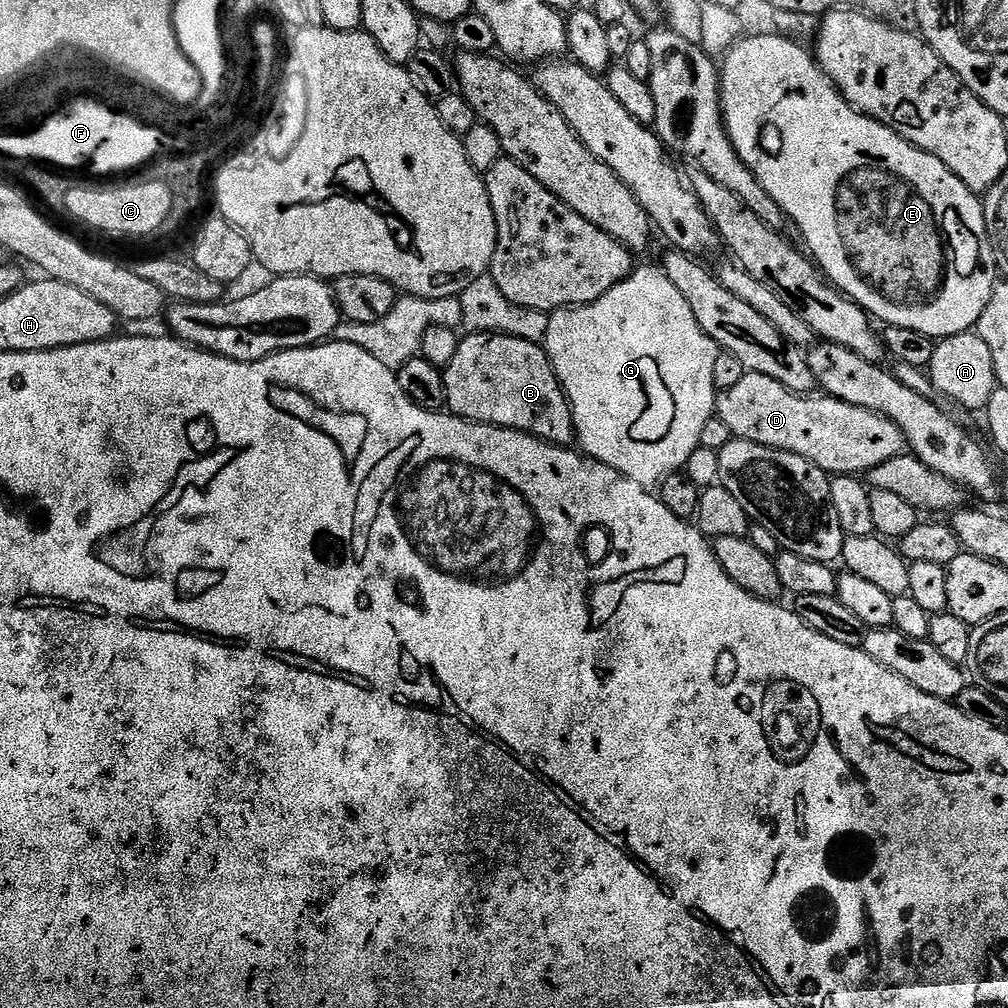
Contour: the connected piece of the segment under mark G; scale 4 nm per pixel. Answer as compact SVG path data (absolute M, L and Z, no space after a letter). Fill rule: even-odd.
M637 267L626 279L618 282L618 286L602 294L602 298L584 304L580 308L560 308L551 313L542 347L550 358L552 368L556 371L556 376L560 379L560 385L563 386L568 399L572 411L572 425L576 431L575 443L587 459L602 462L618 470L626 478L638 482L643 488L652 490L667 476L679 473L687 465L690 454L694 454L694 450L700 447L702 430L716 411L718 393L714 386L714 362L722 349L704 333L702 326L698 326L698 318L694 318L686 298L682 298L682 293L676 289L674 282L670 282L670 278L666 278L666 274L659 267Z

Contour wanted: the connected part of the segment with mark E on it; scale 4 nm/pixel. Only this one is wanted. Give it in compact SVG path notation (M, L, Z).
M745 35L736 41L736 45L723 53L720 73L720 109L724 111L724 125L728 131L734 150L738 150L738 158L746 162L746 166L758 178L762 190L778 202L788 220L802 230L802 241L808 244L807 251L811 259L818 265L821 273L843 295L853 300L859 308L863 308L873 321L884 326L906 326L906 330L918 330L918 334L926 334L933 338L957 336L963 332L975 329L982 318L982 310L986 310L986 302L990 302L990 294L998 283L996 267L996 251L988 240L986 218L984 217L984 202L977 193L970 191L958 177L938 158L918 150L910 142L906 142L893 128L886 127L873 116L867 116L851 108L844 101L844 96L832 85L832 80L826 75L816 57L808 52L803 43L789 40L780 35L752 36Z

